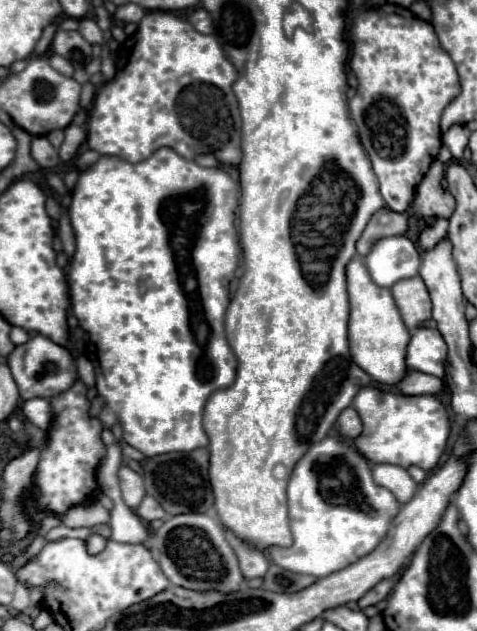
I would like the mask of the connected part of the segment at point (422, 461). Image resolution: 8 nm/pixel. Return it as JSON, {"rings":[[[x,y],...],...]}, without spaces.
{"rings":[[[362,387],[354,397],[354,409],[364,425],[360,437],[354,439],[354,445],[370,463],[392,463],[404,469],[418,465],[424,471],[430,471],[438,465],[450,435],[450,419],[444,405],[436,397],[408,397],[380,391],[376,387]]]}

